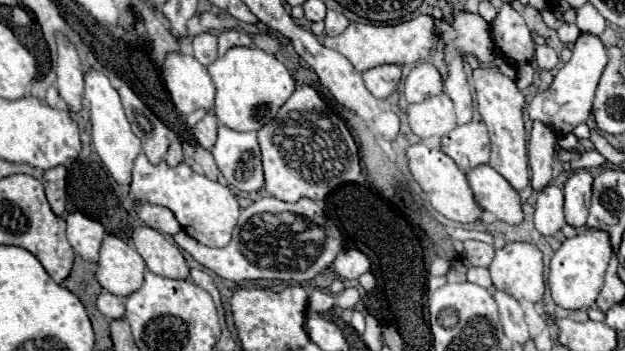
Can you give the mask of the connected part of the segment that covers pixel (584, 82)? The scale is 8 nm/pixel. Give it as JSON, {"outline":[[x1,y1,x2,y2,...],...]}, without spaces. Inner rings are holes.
{"outline":[[581,34,577,38,577,42,573,44,571,60,563,68,557,70,551,86,543,94,537,94,531,100,531,104,527,108,531,120,539,120,539,122,551,126,559,138,573,132,573,128,579,126,581,122,587,122,587,118,591,114,595,88,597,88,597,82,599,82,605,66,607,66,607,50,605,50,603,42,593,34]]}

